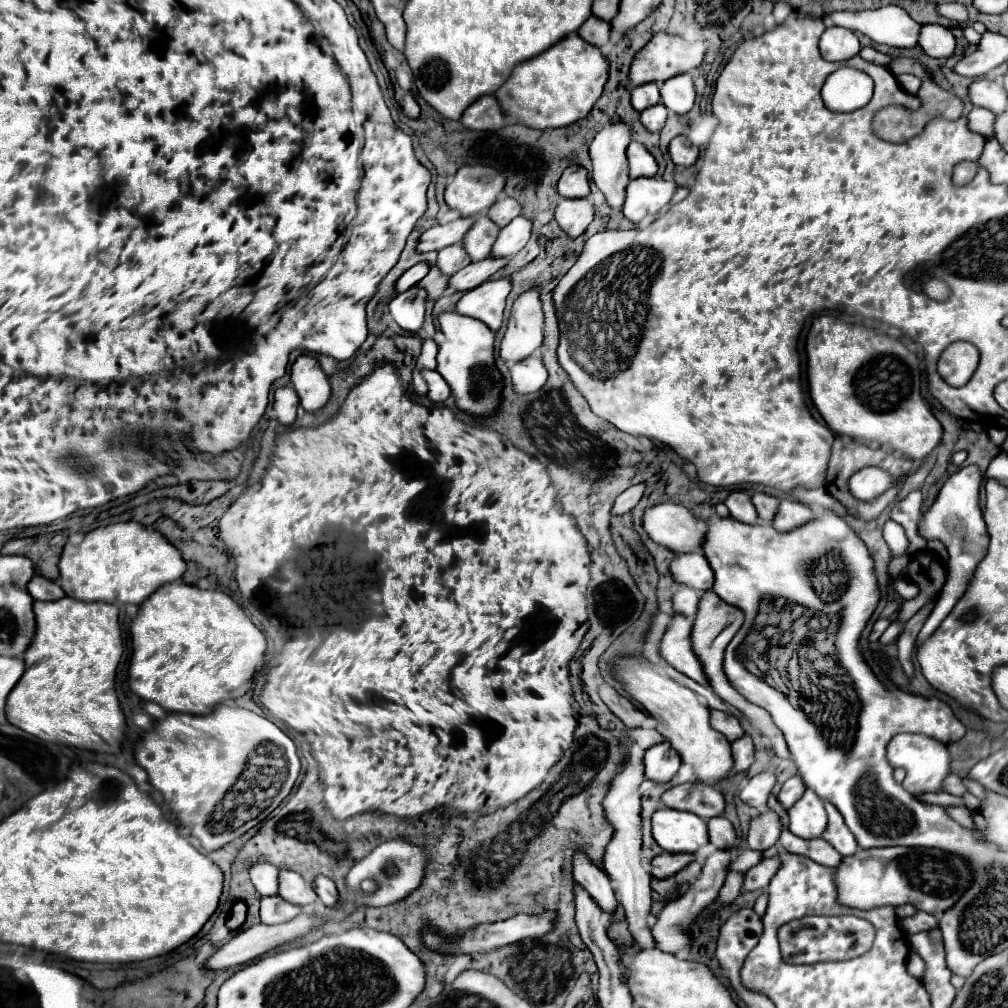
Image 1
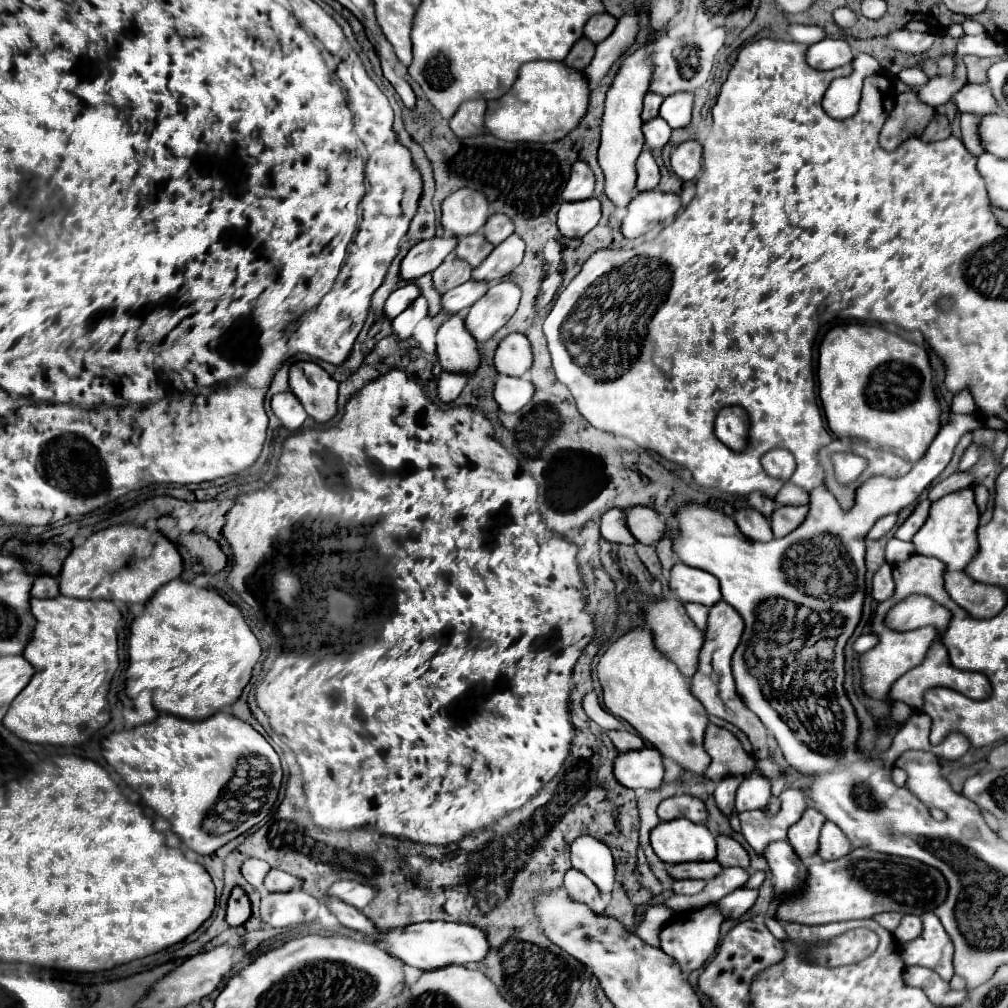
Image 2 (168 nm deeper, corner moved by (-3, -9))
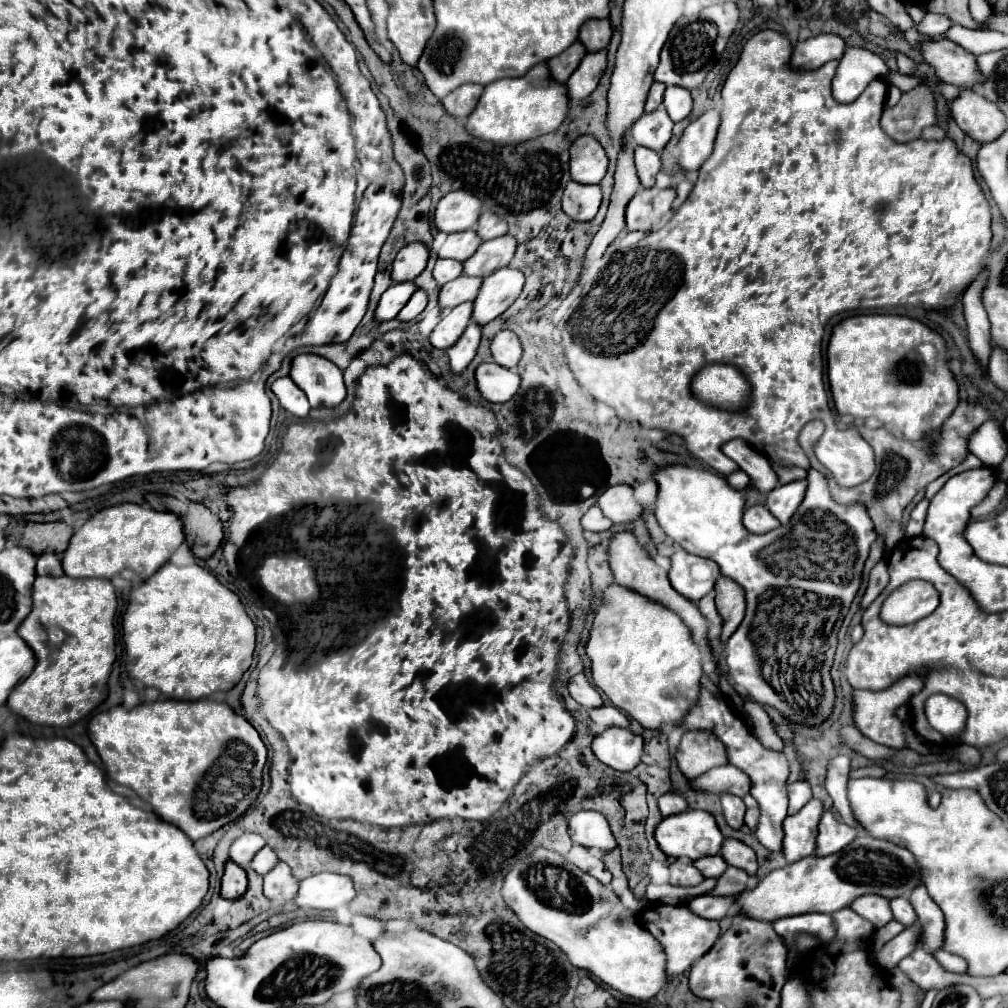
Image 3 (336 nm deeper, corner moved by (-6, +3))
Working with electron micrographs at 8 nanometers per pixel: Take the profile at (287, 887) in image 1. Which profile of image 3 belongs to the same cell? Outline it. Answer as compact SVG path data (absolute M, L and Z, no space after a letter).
M264 846L256 856L254 856L254 862L250 864L260 876L268 874L268 870L272 870L272 866L276 866L280 860L278 856L274 854L274 850L270 850L270 846Z

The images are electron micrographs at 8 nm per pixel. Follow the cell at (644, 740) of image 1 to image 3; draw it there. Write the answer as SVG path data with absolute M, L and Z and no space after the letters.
M602 706L602 708L594 708L590 710L590 718L594 720L594 724L600 730L606 730L610 726L618 726L618 728L628 728L630 720L614 706Z

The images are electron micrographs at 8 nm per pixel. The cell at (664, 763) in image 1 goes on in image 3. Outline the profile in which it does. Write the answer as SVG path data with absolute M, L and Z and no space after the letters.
M608 728L594 738L592 750L606 766L618 772L632 772L642 764L644 738L626 728Z

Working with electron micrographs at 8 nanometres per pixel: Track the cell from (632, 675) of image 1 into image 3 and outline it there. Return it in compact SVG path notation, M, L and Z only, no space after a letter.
M614 584L604 592L586 654L592 660L594 684L618 710L626 712L642 728L682 726L686 714L698 702L702 652L694 646L690 628L672 610L624 586Z

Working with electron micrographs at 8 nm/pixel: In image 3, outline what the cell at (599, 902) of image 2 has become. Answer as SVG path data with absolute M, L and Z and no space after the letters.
M572 846L572 850L568 852L568 860L572 864L576 864L580 870L584 870L590 876L598 878L604 886L610 884L612 874L606 870L606 866L604 866L604 862L602 862L602 858L600 858L598 852L588 850L588 848L582 848L582 846Z

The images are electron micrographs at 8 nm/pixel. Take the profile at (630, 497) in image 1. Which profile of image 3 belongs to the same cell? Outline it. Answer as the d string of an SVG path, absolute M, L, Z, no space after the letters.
M592 506L592 508L584 514L584 518L582 518L584 530L592 530L592 532L604 532L604 530L610 530L612 524L614 524L614 522L610 522L610 520L602 514L602 510L600 510L598 506Z

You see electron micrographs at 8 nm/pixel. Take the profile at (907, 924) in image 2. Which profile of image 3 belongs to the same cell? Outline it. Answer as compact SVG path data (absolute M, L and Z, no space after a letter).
M894 898L894 900L890 900L890 906L892 906L892 912L894 912L894 920L902 922L904 926L916 924L918 916L916 916L908 898Z

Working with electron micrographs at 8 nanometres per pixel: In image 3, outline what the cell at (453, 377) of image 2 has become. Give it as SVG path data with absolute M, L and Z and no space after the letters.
M470 322L470 326L466 328L466 332L462 334L462 338L446 350L448 358L450 358L450 370L454 374L460 374L466 370L466 366L472 362L476 348L480 344L480 326Z

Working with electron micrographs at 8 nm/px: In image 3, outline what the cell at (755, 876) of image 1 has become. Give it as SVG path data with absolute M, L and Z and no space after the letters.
M698 896L692 898L690 902L690 910L694 910L696 914L702 914L702 918L714 918L714 920L722 920L730 908L736 904L736 896Z

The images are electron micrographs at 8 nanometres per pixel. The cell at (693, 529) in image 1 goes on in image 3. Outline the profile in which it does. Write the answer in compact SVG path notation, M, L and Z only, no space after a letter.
M628 484L612 486L598 498L602 512L616 524L626 524L642 518L644 508L634 500L634 488Z

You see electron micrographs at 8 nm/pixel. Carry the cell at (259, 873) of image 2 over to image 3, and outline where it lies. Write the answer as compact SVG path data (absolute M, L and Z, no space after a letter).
M242 834L242 836L230 846L230 858L232 858L238 866L248 868L250 862L252 862L252 858L256 856L256 852L258 852L260 848L264 848L264 846L266 846L266 842L264 842L262 836L258 836L258 834Z

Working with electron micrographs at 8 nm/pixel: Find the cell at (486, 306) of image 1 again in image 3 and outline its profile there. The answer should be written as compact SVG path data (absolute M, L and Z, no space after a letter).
M500 268L484 278L482 288L474 300L472 320L478 326L486 326L500 314L504 314L524 288L524 274L514 268Z

